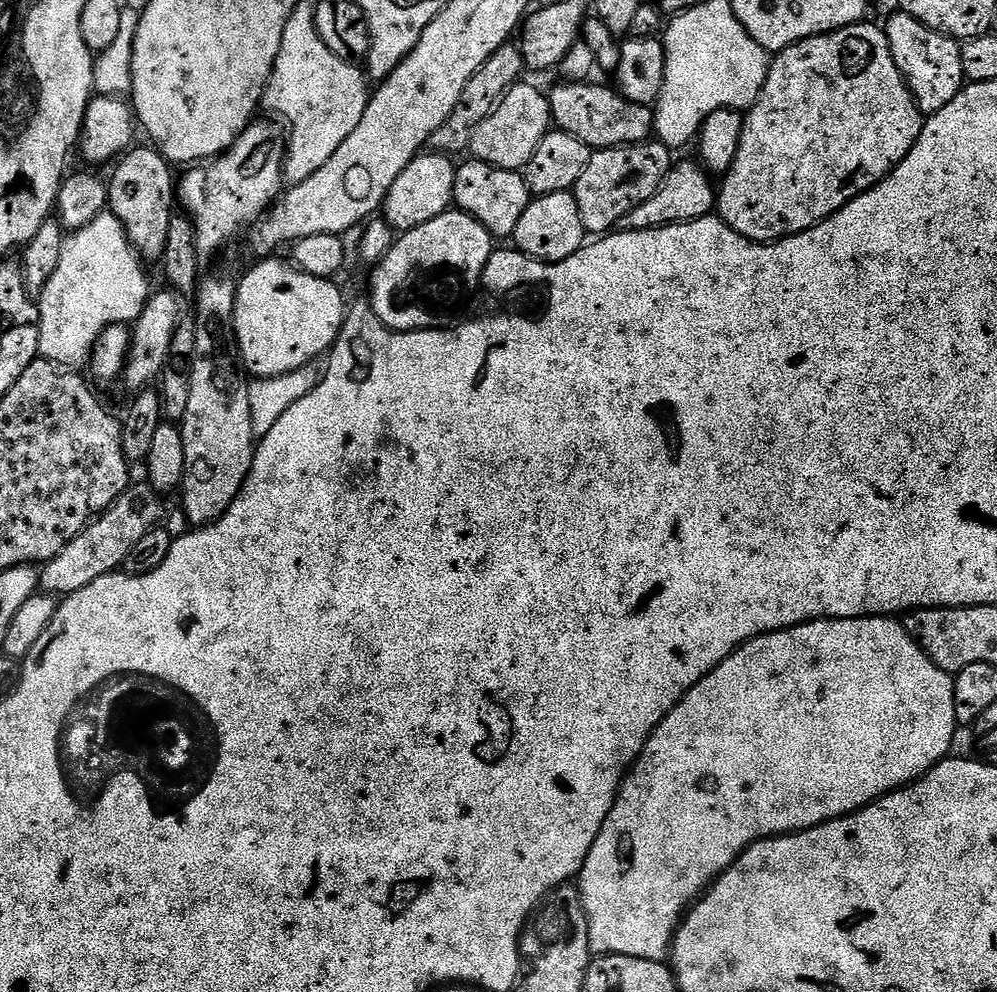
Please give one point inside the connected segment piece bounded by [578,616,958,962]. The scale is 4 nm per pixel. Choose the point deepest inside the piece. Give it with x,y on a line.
797,728

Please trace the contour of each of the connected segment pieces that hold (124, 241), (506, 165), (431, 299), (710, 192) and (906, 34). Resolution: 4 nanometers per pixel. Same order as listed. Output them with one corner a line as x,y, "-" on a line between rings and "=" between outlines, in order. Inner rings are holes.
111,211
101,212
88,225
73,231
62,246
58,270
54,270
50,282
46,282
44,289
38,293
40,356
63,368
87,369
92,358
92,349
100,341
100,335
115,324
131,325
147,306
150,289
143,266
145,267
141,257
128,240
122,222
118,222
118,218
=
516,83
500,100
500,105
486,118
482,118
482,122
478,122
468,143
471,159
481,160
483,164
489,164
507,172
520,172
528,165
530,158
534,158
534,150
538,150
538,142
542,142
542,138
546,138
546,134
553,127
552,111
547,95
543,91
540,93
534,85
524,83
=
449,210
430,218
414,230
401,232
393,239
383,258
375,261
372,272
372,285
367,295
374,314
387,328
394,332
423,332
440,330
455,325
465,319
464,311
472,304
476,287
481,287
484,271
494,251
494,237
470,214
459,210
=
684,160
681,164
680,161
673,163
667,178
664,179
664,185
646,202
642,202
642,206
630,210
630,214
620,220
619,227
625,232
641,232
651,228
665,228
668,224
685,224
713,215
718,204
717,185
712,185
713,177
704,164
696,160
695,162
=
899,10
893,12
883,29
888,35
888,45
894,62
903,74
904,82
912,92
921,113
931,114
942,110
942,106
954,102
954,98
966,84
960,44
953,37
944,36
930,26
918,22
910,14

